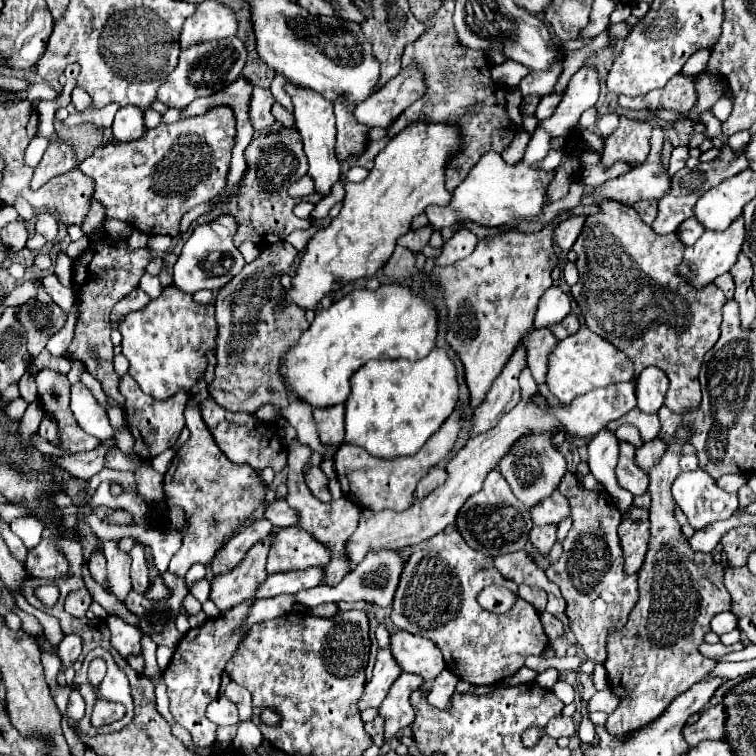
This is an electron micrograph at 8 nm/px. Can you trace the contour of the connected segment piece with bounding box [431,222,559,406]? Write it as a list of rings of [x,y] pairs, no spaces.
[[[553,222],[539,232],[509,230],[509,232],[499,232],[493,238],[483,238],[477,242],[471,256],[451,266],[435,266],[431,272],[431,280],[441,284],[441,288],[445,290],[445,302],[449,308],[447,342],[459,354],[465,366],[465,376],[467,376],[467,386],[471,390],[473,406],[481,404],[487,390],[491,388],[491,382],[503,370],[505,362],[513,354],[519,340],[531,330],[537,312],[537,302],[543,296],[543,292],[553,284],[551,270],[557,266],[557,256],[553,250],[553,230],[557,228],[557,224],[559,222]]]

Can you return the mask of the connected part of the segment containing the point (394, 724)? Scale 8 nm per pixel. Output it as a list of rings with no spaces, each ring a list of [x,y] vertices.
[[[401,674],[393,682],[387,698],[379,706],[379,714],[385,718],[385,742],[389,742],[401,728],[413,724],[415,714],[409,696],[413,690],[421,688],[421,684],[423,678],[417,678],[417,674]]]

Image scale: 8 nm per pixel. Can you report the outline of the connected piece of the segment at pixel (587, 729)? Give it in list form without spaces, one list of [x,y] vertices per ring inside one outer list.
[[[581,716],[581,722],[579,722],[577,732],[579,732],[579,738],[581,738],[583,742],[595,744],[595,740],[597,740],[597,736],[595,736],[595,726],[593,726],[593,722],[591,722],[587,716]]]

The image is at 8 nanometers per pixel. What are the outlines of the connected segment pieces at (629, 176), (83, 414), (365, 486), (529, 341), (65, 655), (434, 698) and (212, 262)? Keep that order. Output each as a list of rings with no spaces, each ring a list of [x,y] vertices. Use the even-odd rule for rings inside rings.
[[[655,126],[653,136],[651,136],[651,152],[649,152],[647,162],[637,166],[637,168],[633,168],[633,170],[629,170],[627,174],[621,174],[621,176],[617,176],[617,178],[613,178],[609,182],[603,182],[591,194],[583,194],[581,204],[583,206],[595,206],[595,204],[601,204],[603,200],[607,200],[607,202],[621,202],[625,206],[633,206],[639,200],[661,198],[669,190],[669,174],[663,170],[661,156],[659,156],[661,146],[663,146],[663,130],[661,130],[661,126]]]
[[[81,382],[71,386],[71,412],[77,420],[77,424],[91,436],[103,440],[109,440],[113,436],[113,428],[107,418],[107,410],[95,400],[95,396],[89,392],[89,388]]]
[[[457,408],[443,422],[441,430],[437,434],[433,434],[433,438],[429,438],[429,442],[423,446],[423,450],[419,450],[417,456],[395,458],[395,460],[373,458],[371,454],[367,454],[367,450],[361,450],[361,446],[341,444],[335,454],[335,470],[337,470],[337,480],[343,488],[343,494],[351,502],[357,502],[359,508],[367,508],[373,512],[381,512],[381,510],[403,512],[403,510],[407,510],[413,502],[417,482],[429,472],[429,468],[437,466],[453,450],[459,434],[461,434],[461,428],[463,428],[463,414]]]
[[[543,328],[543,330],[533,330],[523,338],[527,346],[527,366],[535,378],[537,384],[545,384],[547,376],[547,364],[549,364],[549,354],[557,348],[557,340],[553,334]]]
[[[75,634],[65,636],[65,638],[61,640],[61,644],[59,644],[59,658],[61,658],[61,662],[69,668],[69,666],[79,658],[81,648],[83,648],[81,638],[77,638]]]
[[[449,670],[443,674],[443,678],[435,678],[435,682],[431,684],[427,702],[435,704],[435,708],[439,708],[439,710],[447,710],[451,706],[451,696],[455,692],[457,680],[459,678],[455,674],[451,674]]]
[[[221,216],[211,224],[197,226],[195,232],[183,246],[179,260],[175,262],[175,286],[185,294],[195,294],[197,290],[221,290],[229,280],[233,280],[245,266],[241,252],[233,244],[235,234],[235,220],[231,216]]]

